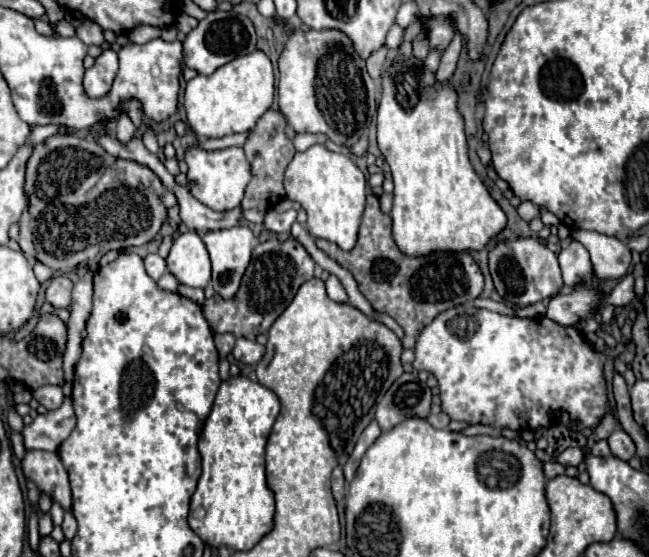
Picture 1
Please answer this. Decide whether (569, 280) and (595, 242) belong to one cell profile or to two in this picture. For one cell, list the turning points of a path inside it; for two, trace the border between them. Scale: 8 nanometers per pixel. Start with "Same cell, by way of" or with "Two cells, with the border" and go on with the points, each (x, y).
Two cells, with the border (570, 240), (577, 240), (578, 242), (581, 242), (586, 247), (586, 250), (588, 250), (588, 252), (590, 253), (594, 282)

